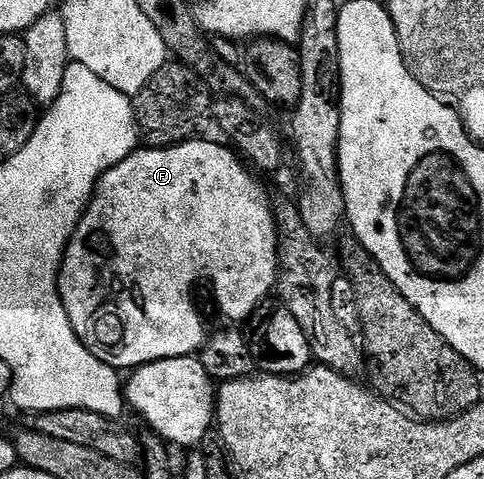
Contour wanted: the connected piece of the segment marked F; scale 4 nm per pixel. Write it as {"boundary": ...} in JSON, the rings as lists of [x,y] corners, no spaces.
{"boundary":[[[191,139],[179,145],[170,145],[167,149],[139,147],[123,161],[116,163],[116,167],[112,167],[98,180],[90,204],[66,244],[62,270],[58,272],[58,294],[64,303],[64,311],[68,311],[72,331],[76,331],[80,343],[84,343],[84,347],[88,347],[88,351],[92,351],[96,359],[108,363],[116,370],[133,371],[139,365],[147,365],[160,359],[188,357],[201,350],[206,343],[208,328],[202,322],[202,317],[194,306],[194,297],[190,294],[197,281],[211,281],[218,288],[218,309],[230,323],[242,323],[238,321],[245,317],[246,320],[253,318],[258,312],[258,306],[269,298],[266,297],[269,293],[275,292],[278,284],[278,224],[274,222],[272,197],[266,194],[266,189],[260,182],[254,181],[247,162],[233,148],[225,144],[217,145],[214,141],[198,140]]]}

